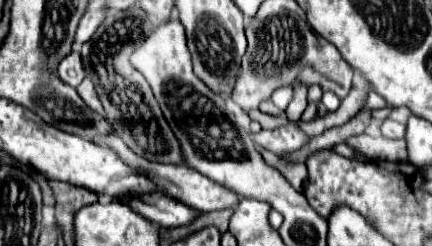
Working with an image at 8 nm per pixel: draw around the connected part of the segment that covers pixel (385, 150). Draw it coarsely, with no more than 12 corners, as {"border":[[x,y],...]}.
{"border":[[359,135],[345,141],[367,159],[405,161],[405,139]]}

